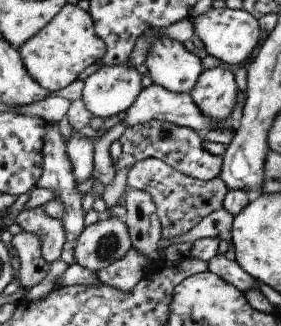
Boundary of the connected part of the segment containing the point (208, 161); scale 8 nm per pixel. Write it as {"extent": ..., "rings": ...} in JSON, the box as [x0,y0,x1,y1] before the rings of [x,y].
{"extent":[118,119,223,182],"rings":[[[152,119],[146,124],[126,127],[118,140],[122,145],[122,154],[118,159],[120,170],[125,166],[134,166],[142,159],[154,157],[163,160],[178,172],[204,182],[213,181],[221,171],[223,156],[207,151],[202,146],[203,140],[197,131],[176,126],[171,122]]]}

